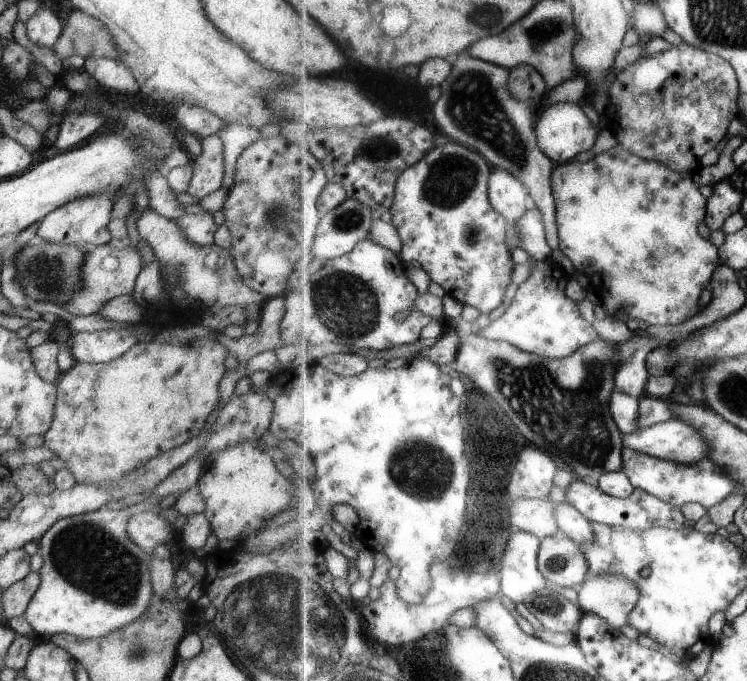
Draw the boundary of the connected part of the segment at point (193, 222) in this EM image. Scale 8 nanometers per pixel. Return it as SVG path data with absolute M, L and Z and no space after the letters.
M204 211L198 214L186 213L186 216L174 220L186 238L196 246L210 246L214 244L214 234L219 226L211 212Z

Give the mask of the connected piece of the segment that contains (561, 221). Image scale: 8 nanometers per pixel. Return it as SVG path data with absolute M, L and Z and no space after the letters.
M618 143L618 146L612 148L610 152L595 155L594 159L586 163L574 160L567 164L557 165L554 176L552 176L552 186L554 186L554 196L558 200L557 220L558 228L560 228L560 240L562 240L561 250L573 261L579 272L590 278L592 292L596 300L608 308L610 319L628 322L628 320L638 318L650 325L679 325L684 324L703 310L702 292L710 287L711 280L714 278L716 270L723 264L723 260L718 246L700 234L700 224L707 220L709 198L700 192L700 185L695 181L693 173L672 170L667 164L642 158L624 148L622 143Z

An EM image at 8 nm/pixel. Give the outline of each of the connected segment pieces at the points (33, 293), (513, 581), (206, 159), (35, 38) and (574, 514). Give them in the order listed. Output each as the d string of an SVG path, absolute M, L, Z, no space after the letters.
M44 239L40 246L22 248L14 258L14 266L16 266L17 281L20 282L28 300L66 304L71 294L76 294L76 290L82 288L82 268L86 253L87 251L80 250L78 246L52 244Z
M512 529L507 551L503 556L504 570L502 595L509 597L515 604L520 602L526 603L529 597L534 595L539 589L548 586L548 580L539 565L539 554L543 546L543 538L536 536L526 530Z
M210 135L201 139L201 148L201 154L192 157L193 176L188 188L190 196L198 200L218 190L225 176L224 150L220 136Z
M42 4L25 22L28 38L40 47L52 46L58 42L64 26L58 17L56 7Z
M571 502L568 504L556 504L556 520L560 526L560 534L572 538L578 544L594 542L596 530L592 521Z

